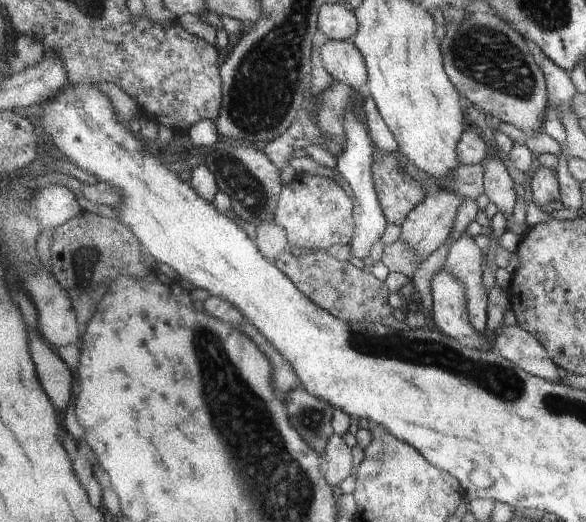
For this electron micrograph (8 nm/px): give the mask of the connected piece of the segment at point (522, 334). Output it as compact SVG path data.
M518 325L503 326L496 333L493 351L526 374L555 383L567 376L551 362L543 346Z

